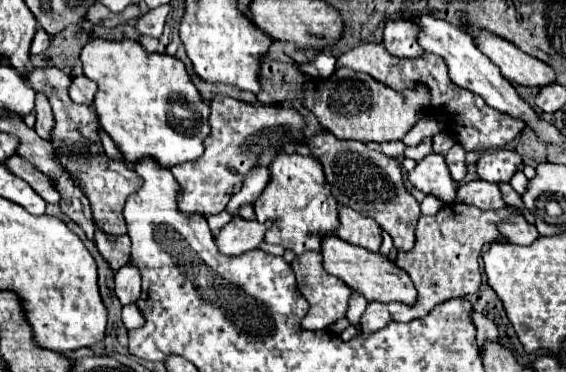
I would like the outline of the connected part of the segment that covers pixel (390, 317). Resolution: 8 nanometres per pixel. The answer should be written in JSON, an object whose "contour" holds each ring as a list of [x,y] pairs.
{"contour":[[[450,204],[444,206],[438,214],[434,216],[420,216],[418,226],[416,226],[416,244],[410,252],[398,252],[396,264],[406,270],[418,290],[418,302],[416,306],[400,306],[400,302],[379,303],[370,302],[367,305],[366,312],[362,314],[360,328],[364,334],[376,332],[384,328],[390,322],[406,323],[414,318],[424,318],[434,306],[440,302],[446,302],[450,298],[474,294],[480,288],[482,276],[478,268],[478,258],[480,250],[484,244],[506,240],[498,232],[498,222],[510,216],[512,210],[504,208],[500,212],[484,212],[476,210],[474,206],[466,204]]]}

